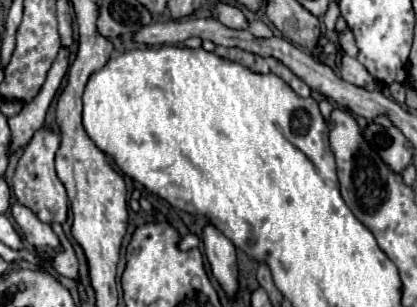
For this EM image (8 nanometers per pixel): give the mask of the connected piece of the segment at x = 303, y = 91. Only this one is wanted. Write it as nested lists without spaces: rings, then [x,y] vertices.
[[[216,47],[214,53],[222,59],[228,59],[228,61],[238,61],[240,65],[246,65],[246,69],[254,71],[254,73],[274,73],[278,75],[280,79],[286,81],[286,85],[290,85],[294,89],[294,93],[298,93],[300,97],[308,97],[310,95],[310,89],[306,87],[306,83],[302,83],[288,67],[284,67],[278,59],[264,59],[264,57],[258,57],[254,53],[246,53],[242,49],[226,49],[226,47]]]

